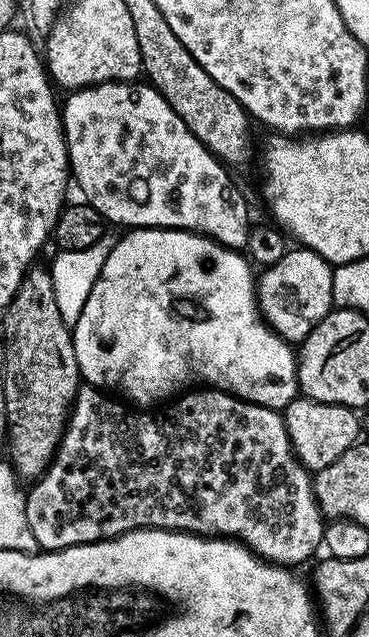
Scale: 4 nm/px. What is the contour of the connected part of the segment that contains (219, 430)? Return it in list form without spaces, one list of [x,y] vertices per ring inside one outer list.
[[[88,383],[78,388],[73,408],[69,411],[69,419],[65,422],[65,433],[53,457],[53,464],[30,484],[33,486],[28,486],[25,494],[27,522],[31,527],[31,535],[42,550],[90,545],[111,537],[122,537],[124,533],[130,533],[133,529],[172,529],[175,533],[196,533],[198,537],[236,539],[251,552],[256,553],[262,561],[271,561],[275,565],[286,567],[297,567],[300,561],[307,560],[316,549],[322,548],[327,521],[313,490],[313,473],[306,469],[295,455],[293,444],[287,435],[284,416],[278,410],[256,405],[244,397],[212,387],[201,387],[196,391],[186,392],[156,411],[130,407],[124,400],[116,401],[113,397],[116,396]]]

